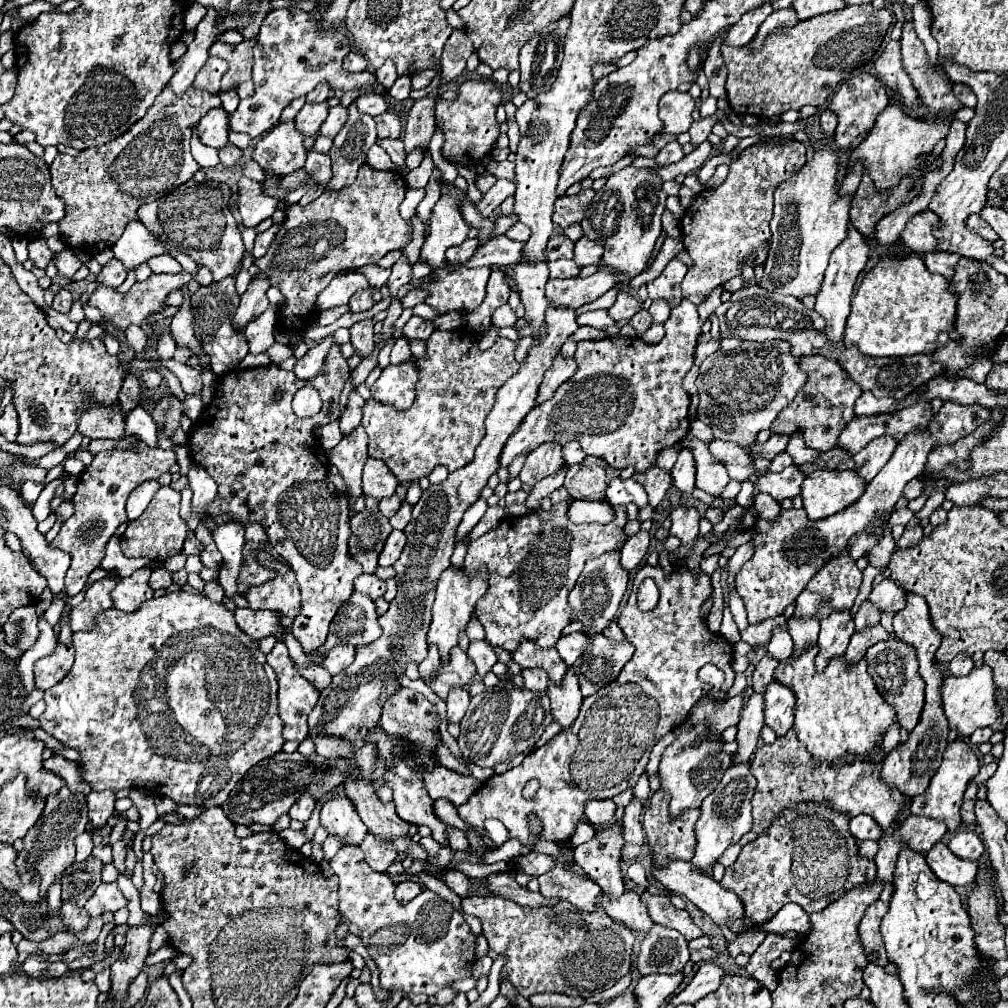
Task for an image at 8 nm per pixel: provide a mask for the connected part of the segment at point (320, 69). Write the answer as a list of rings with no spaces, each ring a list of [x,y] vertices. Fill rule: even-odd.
[[[276,8],[272,10],[266,18],[264,24],[260,28],[260,34],[256,38],[256,46],[254,46],[254,96],[240,100],[236,112],[230,116],[230,130],[232,132],[248,132],[252,138],[262,136],[264,132],[268,132],[270,128],[274,128],[280,120],[282,110],[298,96],[306,96],[308,92],[312,92],[320,82],[328,82],[330,88],[334,90],[344,90],[344,92],[352,92],[358,90],[360,94],[366,92],[376,92],[376,76],[368,70],[358,72],[358,74],[348,74],[342,70],[342,60],[344,56],[350,52],[350,42],[346,38],[346,34],[338,32],[338,30],[326,30],[320,28],[320,24],[316,20],[310,18],[308,12],[298,10],[298,8]]]

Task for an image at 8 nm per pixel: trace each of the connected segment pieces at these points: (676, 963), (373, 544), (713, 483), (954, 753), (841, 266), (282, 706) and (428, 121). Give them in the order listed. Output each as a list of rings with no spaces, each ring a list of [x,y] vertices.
[[[654,924],[648,936],[642,940],[636,968],[642,976],[646,974],[674,974],[682,972],[690,960],[688,942],[680,932]]]
[[[364,510],[350,518],[350,530],[352,536],[348,540],[348,552],[364,572],[372,574],[378,568],[378,554],[382,552],[392,526],[378,510]]]
[[[690,431],[681,442],[682,446],[692,449],[694,454],[694,462],[696,462],[696,488],[708,492],[710,496],[718,498],[724,490],[724,486],[728,484],[728,472],[724,468],[724,464],[720,464],[718,460],[712,460],[710,452],[706,450],[706,444],[702,440],[697,439]]]
[[[954,740],[948,744],[946,752],[944,752],[944,758],[942,758],[942,764],[938,768],[938,772],[934,774],[934,780],[930,782],[928,790],[916,798],[912,798],[912,804],[910,804],[910,812],[916,814],[916,816],[926,816],[926,818],[936,818],[940,822],[944,822],[948,826],[948,832],[954,834],[958,830],[958,826],[962,824],[962,818],[960,818],[960,806],[962,806],[962,794],[964,790],[968,788],[970,780],[978,774],[980,770],[980,762],[974,754],[974,750],[962,742],[962,740]]]
[[[848,226],[848,238],[830,254],[830,264],[824,272],[824,284],[816,296],[818,300],[814,306],[814,310],[824,316],[826,336],[834,344],[842,342],[842,338],[844,338],[844,326],[846,326],[846,318],[850,314],[850,300],[852,300],[854,284],[856,284],[858,274],[864,270],[866,262],[868,262],[868,242],[866,242],[866,238],[860,236],[860,232],[856,232],[852,226]]]
[[[266,656],[278,676],[278,714],[284,722],[284,740],[302,742],[308,734],[306,718],[320,698],[320,690],[302,678],[290,656]]]
[[[432,90],[426,98],[420,98],[414,102],[408,120],[406,120],[406,130],[402,136],[404,150],[406,154],[414,152],[416,148],[422,148],[424,154],[428,154],[428,144],[434,134],[436,122],[434,122],[434,100],[436,100],[438,90]]]

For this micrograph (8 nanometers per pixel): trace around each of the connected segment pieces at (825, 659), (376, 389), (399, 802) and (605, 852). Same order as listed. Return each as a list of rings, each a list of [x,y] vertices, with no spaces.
[[[832,612],[820,624],[818,636],[818,654],[816,654],[816,670],[824,672],[832,658],[838,658],[846,652],[850,636],[854,634],[854,622],[850,612]]]
[[[414,356],[408,358],[402,364],[396,364],[396,366],[390,364],[390,366],[386,366],[382,370],[380,378],[370,386],[372,398],[378,400],[378,402],[382,402],[382,404],[392,404],[396,410],[402,410],[402,412],[408,410],[412,406],[414,398],[416,398],[416,380],[418,380],[418,374],[420,374],[420,370],[418,370],[418,364],[416,364]]]
[[[394,760],[392,768],[384,774],[386,784],[394,790],[394,804],[396,812],[402,820],[408,820],[416,826],[428,826],[432,830],[432,838],[438,840],[442,846],[448,846],[444,836],[446,824],[442,824],[432,812],[432,800],[424,792],[420,776],[410,770],[402,760]]]
[[[614,824],[612,828],[600,830],[594,840],[574,848],[574,862],[602,886],[608,898],[618,898],[624,892],[624,878],[620,874],[620,828],[620,824]]]

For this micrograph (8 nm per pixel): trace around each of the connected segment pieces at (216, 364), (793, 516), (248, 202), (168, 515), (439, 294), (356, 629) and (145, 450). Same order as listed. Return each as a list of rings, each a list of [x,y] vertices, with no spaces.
[[[228,276],[216,284],[202,286],[192,296],[192,326],[204,352],[210,356],[212,370],[216,376],[232,370],[248,354],[248,342],[244,338],[244,332],[236,332],[236,328],[232,328],[232,316],[236,314],[236,304],[240,302],[240,294],[234,288],[234,280],[234,276]]]
[[[944,402],[940,412],[934,416],[934,422],[928,426],[928,432],[912,432],[912,436],[900,442],[888,464],[866,486],[864,494],[842,512],[822,520],[810,520],[802,508],[790,508],[782,510],[776,520],[758,518],[750,528],[754,532],[750,540],[754,546],[754,556],[736,574],[736,590],[748,610],[748,622],[758,624],[762,620],[780,616],[786,606],[794,604],[808,580],[812,580],[828,560],[850,550],[850,538],[854,534],[868,534],[868,528],[874,524],[874,520],[884,520],[892,512],[894,504],[902,496],[904,486],[922,474],[928,448],[932,448],[936,440],[940,440],[940,444],[956,442],[972,434],[984,420],[988,420],[986,408]]]
[[[242,176],[238,186],[240,186],[238,210],[244,226],[258,226],[262,220],[270,218],[278,208],[278,198],[268,196],[260,182]]]
[[[160,486],[160,490],[152,498],[152,502],[144,510],[144,514],[138,520],[128,522],[128,528],[122,534],[124,556],[128,556],[128,558],[148,556],[148,558],[164,560],[164,558],[170,558],[170,556],[178,554],[182,550],[186,530],[188,530],[186,522],[178,514],[178,508],[180,508],[180,494],[176,490],[172,490],[170,486]]]
[[[444,266],[436,268],[428,276],[432,282],[420,284],[420,290],[428,290],[424,302],[440,314],[452,310],[466,314],[474,312],[486,296],[486,282],[490,273],[488,266],[458,270],[446,270]]]
[[[354,592],[352,598],[340,608],[340,612],[334,616],[330,624],[328,638],[324,642],[324,654],[332,650],[334,646],[346,644],[346,646],[366,646],[374,642],[382,634],[382,628],[378,624],[378,614],[374,602]]]
[[[140,442],[138,450],[106,450],[94,456],[92,464],[80,474],[78,478],[78,490],[72,498],[74,514],[62,524],[58,536],[50,542],[52,548],[60,548],[72,556],[72,564],[66,572],[66,594],[74,596],[78,594],[90,572],[100,566],[100,560],[104,558],[104,544],[106,540],[116,532],[116,528],[126,518],[126,500],[130,492],[144,480],[158,478],[162,472],[170,470],[170,466],[176,462],[174,450],[162,450],[162,448],[148,448],[144,442]]]

